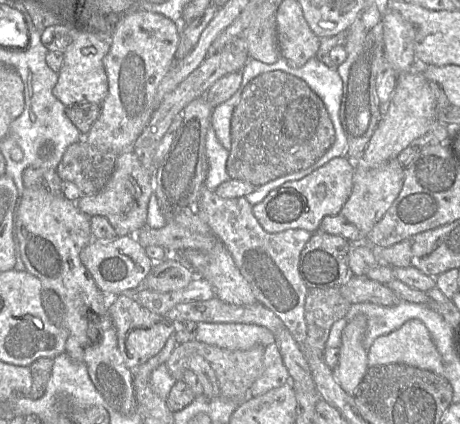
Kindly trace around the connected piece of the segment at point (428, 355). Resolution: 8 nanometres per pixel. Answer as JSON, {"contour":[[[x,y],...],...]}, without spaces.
{"contour":[[[418,319],[376,338],[368,353],[368,367],[399,363],[444,376],[444,363],[426,326]]]}

